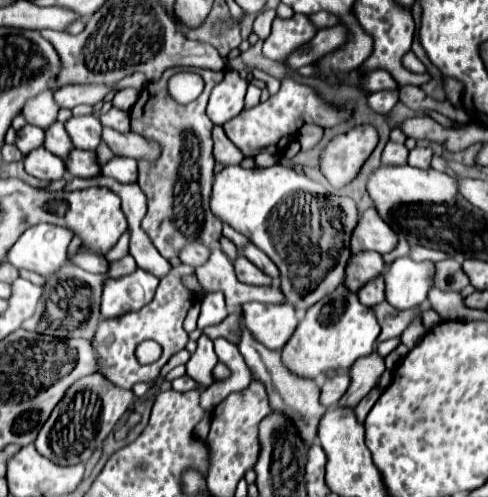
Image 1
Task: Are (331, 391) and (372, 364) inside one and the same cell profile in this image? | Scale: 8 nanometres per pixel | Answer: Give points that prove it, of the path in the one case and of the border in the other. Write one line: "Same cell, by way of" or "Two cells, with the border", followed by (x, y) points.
Two cells, with the border (339, 403), (340, 398), (342, 398), (342, 396), (346, 394), (348, 388), (350, 387), (350, 375), (348, 371)

